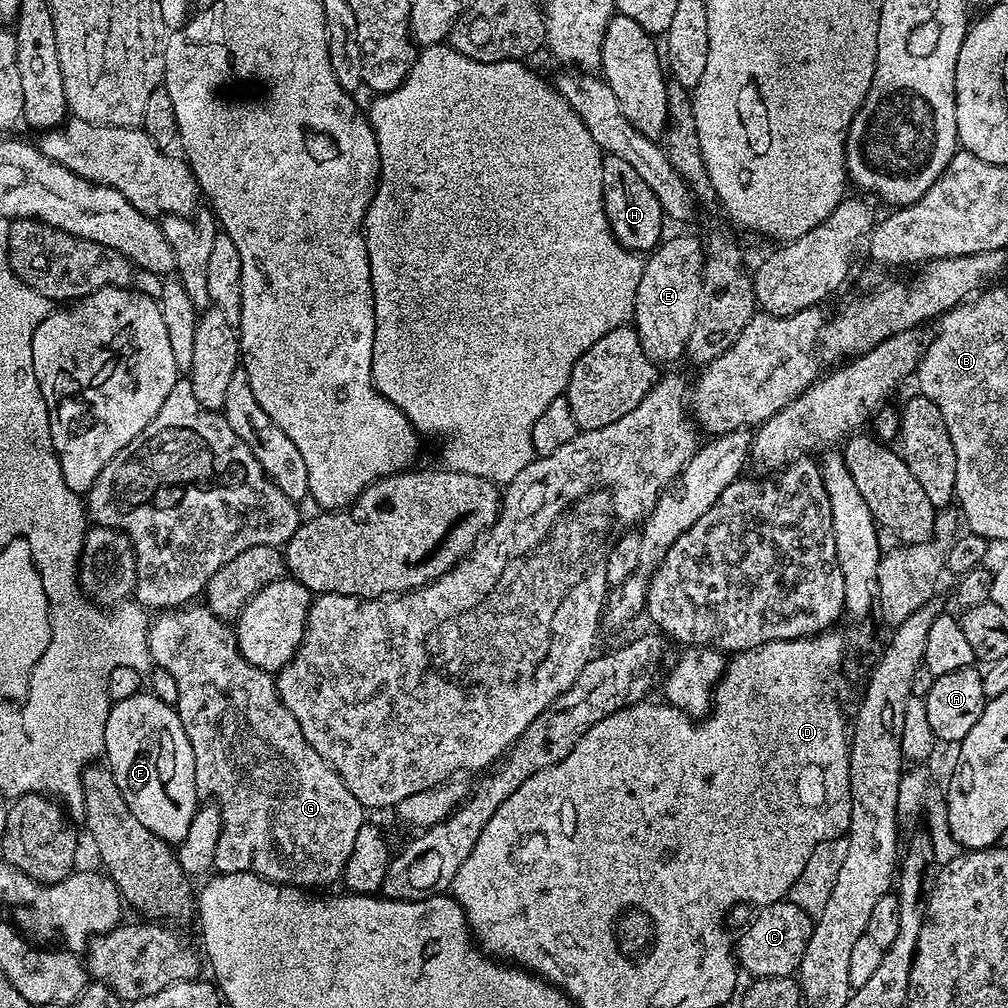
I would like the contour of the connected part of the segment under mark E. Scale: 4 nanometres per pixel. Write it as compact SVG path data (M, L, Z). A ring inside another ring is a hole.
M670 236L644 260L634 309L634 327L640 336L642 350L660 366L687 353L704 285L706 253L703 243L692 236Z

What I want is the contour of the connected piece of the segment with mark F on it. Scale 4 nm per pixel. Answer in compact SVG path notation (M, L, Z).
M137 694L115 701L106 718L103 755L108 756L107 767L111 768L114 782L118 782L118 790L122 798L126 798L126 806L130 806L134 818L158 838L173 846L179 845L190 830L190 822L198 807L198 793L194 778L194 750L190 750L190 738L186 738L186 730L175 707L151 694Z

